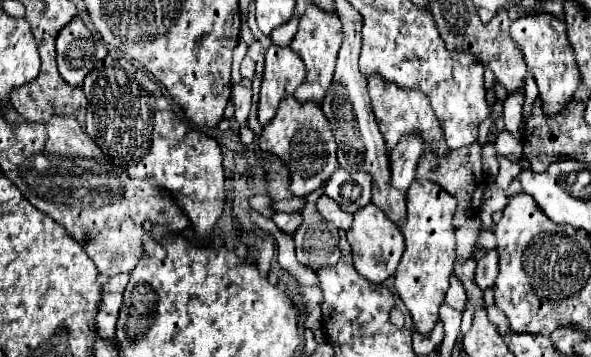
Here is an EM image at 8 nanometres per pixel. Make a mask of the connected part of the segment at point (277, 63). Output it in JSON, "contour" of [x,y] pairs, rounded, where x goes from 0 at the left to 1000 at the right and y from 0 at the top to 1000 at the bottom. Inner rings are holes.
{"contour":[[[459,123],[448,151],[448,202],[438,280],[438,342],[448,353],[469,314],[479,275],[496,269],[499,246],[516,224],[516,179],[492,134]]]}

